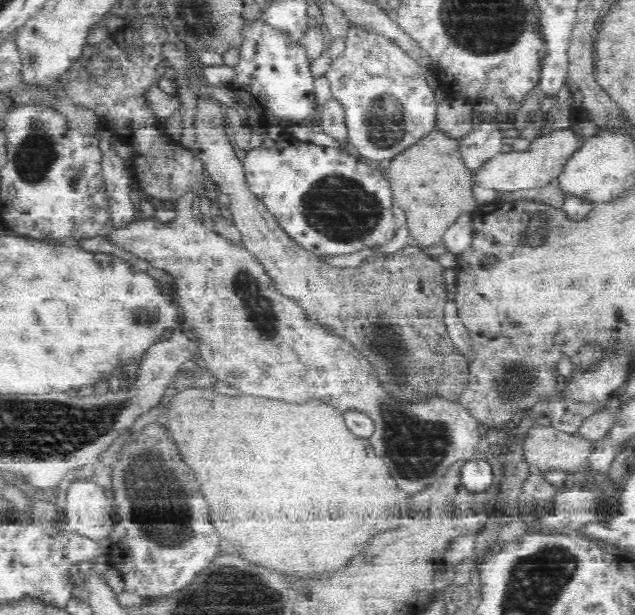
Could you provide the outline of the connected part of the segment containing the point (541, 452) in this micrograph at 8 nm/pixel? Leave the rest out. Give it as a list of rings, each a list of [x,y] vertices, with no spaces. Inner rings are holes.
[[[538,422],[523,437],[525,461],[540,472],[561,469],[577,475],[579,465],[590,458],[593,449],[591,440]]]

